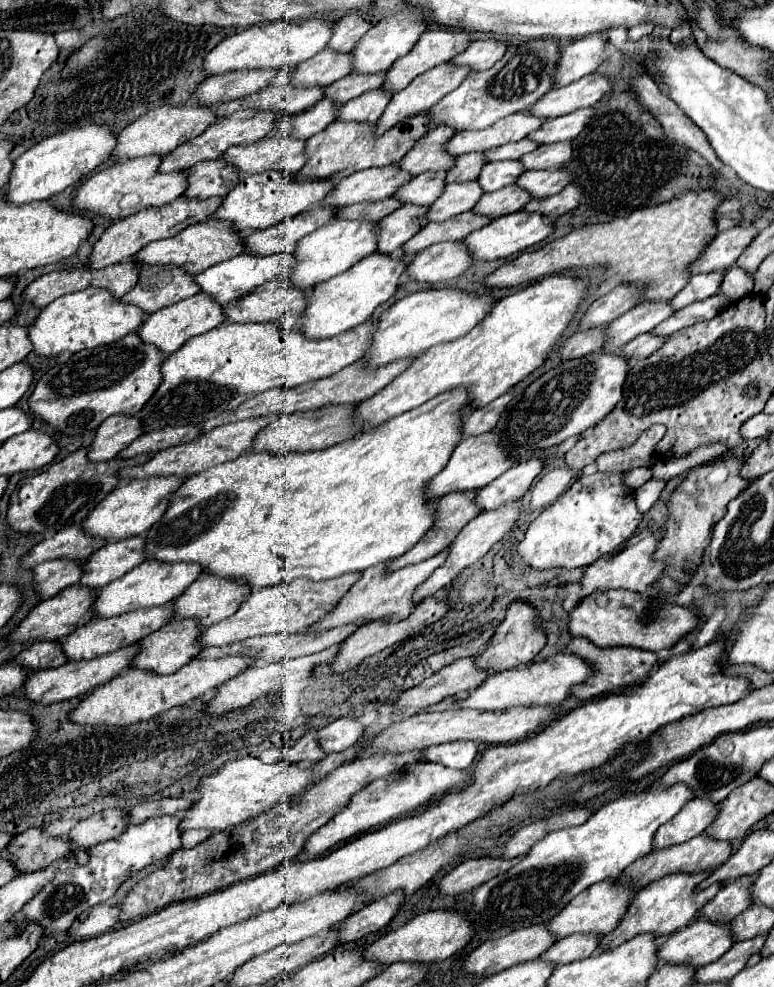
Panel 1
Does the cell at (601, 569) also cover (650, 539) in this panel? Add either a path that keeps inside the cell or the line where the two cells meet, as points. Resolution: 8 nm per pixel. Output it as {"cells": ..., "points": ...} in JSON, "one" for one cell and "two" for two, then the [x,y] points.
{"cells":"one","points":[[627,561]]}

